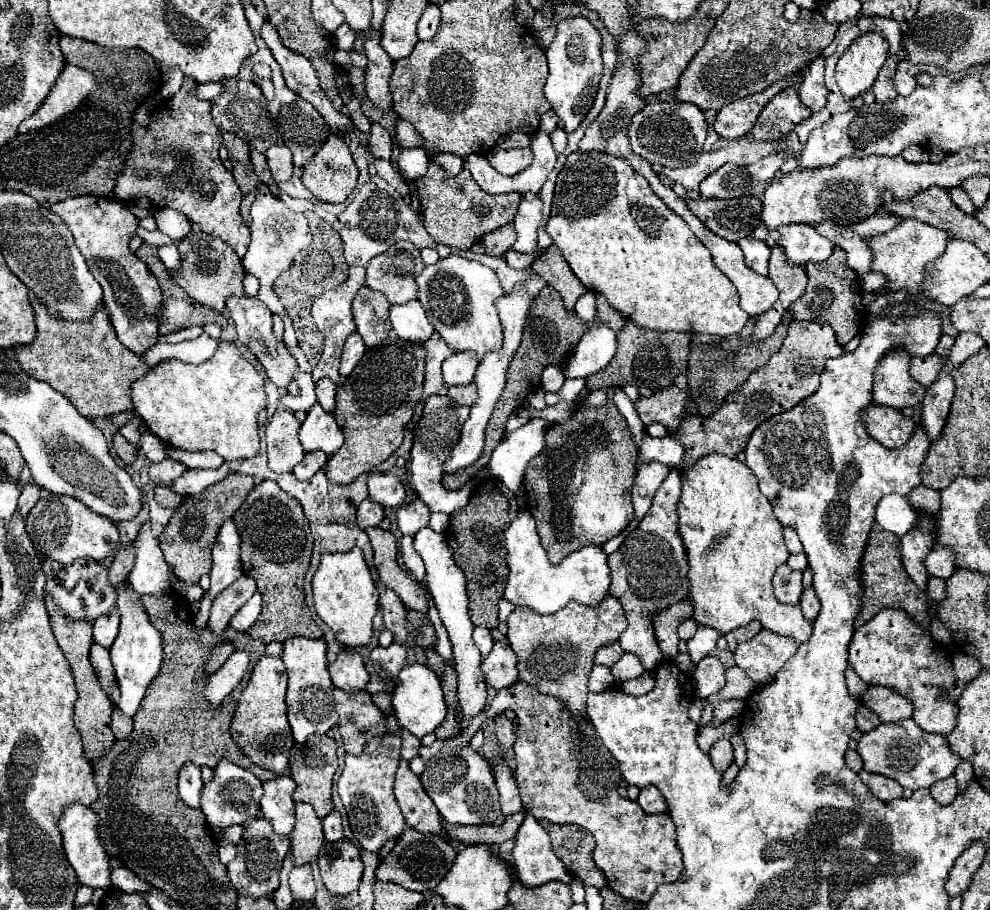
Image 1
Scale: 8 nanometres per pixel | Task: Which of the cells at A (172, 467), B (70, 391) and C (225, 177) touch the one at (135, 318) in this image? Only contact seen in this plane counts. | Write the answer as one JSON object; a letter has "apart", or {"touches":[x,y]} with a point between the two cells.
{"A":"apart","B":{"touches":[116,333]},"C":{"touches":[118,201]}}

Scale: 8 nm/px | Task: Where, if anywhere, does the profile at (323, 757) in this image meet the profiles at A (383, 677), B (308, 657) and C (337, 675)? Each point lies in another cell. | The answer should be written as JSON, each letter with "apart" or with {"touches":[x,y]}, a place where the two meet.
{"A":"apart","B":{"touches":[309,736]},"C":"apart"}

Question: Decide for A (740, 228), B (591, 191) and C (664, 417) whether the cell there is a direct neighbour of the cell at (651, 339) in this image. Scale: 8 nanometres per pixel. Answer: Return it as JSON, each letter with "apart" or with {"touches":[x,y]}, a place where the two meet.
{"A":"apart","B":{"touches":[656,330]},"C":{"touches":[658,389]}}

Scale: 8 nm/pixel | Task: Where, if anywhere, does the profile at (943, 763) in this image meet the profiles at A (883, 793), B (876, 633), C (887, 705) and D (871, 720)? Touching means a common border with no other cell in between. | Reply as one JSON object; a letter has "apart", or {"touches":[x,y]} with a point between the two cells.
{"A":{"touches":[884,775]},"B":{"touches":[925,730]},"C":{"touches":[896,721]},"D":{"touches":[872,729]}}

